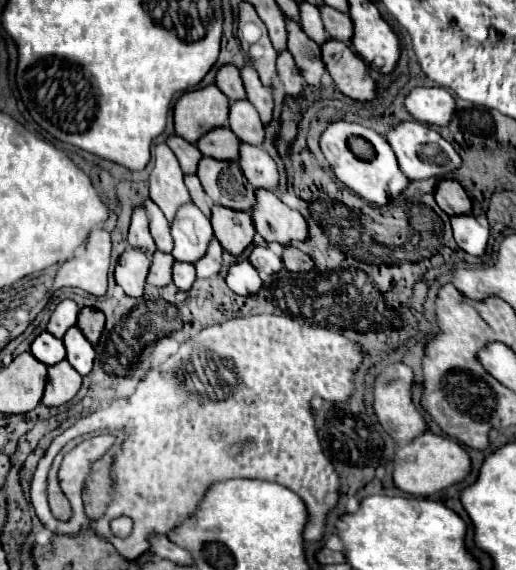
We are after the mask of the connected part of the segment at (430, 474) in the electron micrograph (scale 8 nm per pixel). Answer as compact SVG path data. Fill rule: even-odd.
M423 432L415 440L401 444L395 448L393 462L393 484L415 496L429 496L433 492L439 492L453 482L459 482L469 472L469 456L461 448L461 444L453 438L443 438L433 432Z

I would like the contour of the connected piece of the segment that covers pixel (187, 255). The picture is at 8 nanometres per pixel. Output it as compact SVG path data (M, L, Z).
M183 204L171 222L171 238L175 244L171 250L175 260L195 262L205 254L213 238L211 222L195 204Z

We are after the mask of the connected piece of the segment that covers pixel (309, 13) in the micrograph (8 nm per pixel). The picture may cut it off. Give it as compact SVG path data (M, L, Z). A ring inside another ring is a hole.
M297 2L297 4L299 4L299 24L301 24L303 32L317 44L323 44L325 40L329 40L317 6L313 6L309 2Z

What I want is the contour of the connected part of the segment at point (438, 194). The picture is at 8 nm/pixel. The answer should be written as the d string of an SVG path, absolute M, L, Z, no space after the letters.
M451 178L439 180L437 186L435 186L433 196L435 196L437 206L443 212L447 212L449 216L463 214L463 212L471 210L471 200L469 200L467 192L461 188L461 184L457 180L451 180Z

